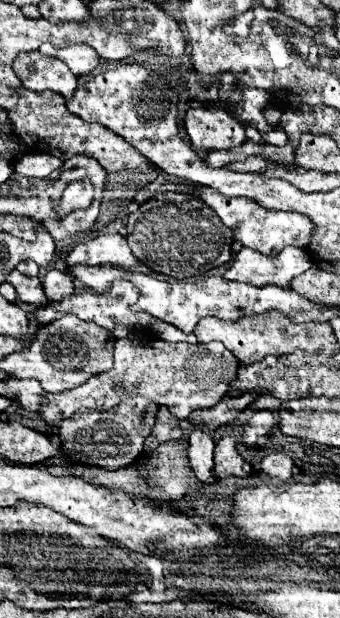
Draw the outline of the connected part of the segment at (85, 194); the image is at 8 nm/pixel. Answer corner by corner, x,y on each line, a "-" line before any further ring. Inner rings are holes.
83,180
83,184
69,184
67,190
63,192
63,200
61,200
61,212
69,214
71,210
77,208
87,208
93,200
93,192
91,192
91,184
87,184
87,180

